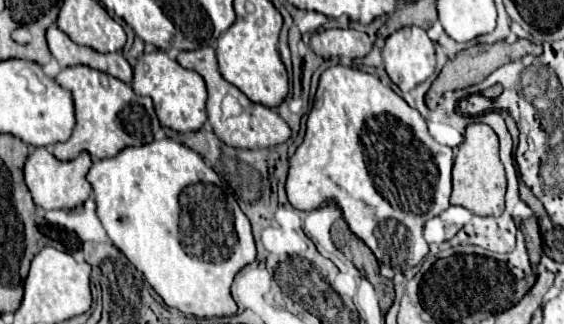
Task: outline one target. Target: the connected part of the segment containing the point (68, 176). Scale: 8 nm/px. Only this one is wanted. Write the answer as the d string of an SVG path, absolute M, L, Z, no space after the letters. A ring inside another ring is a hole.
M37 147L25 163L25 181L27 181L27 187L33 195L33 199L35 199L35 205L43 207L47 211L73 209L77 205L83 205L87 201L87 197L91 195L91 185L85 179L89 167L91 167L89 153L81 153L77 159L63 163L49 149Z

